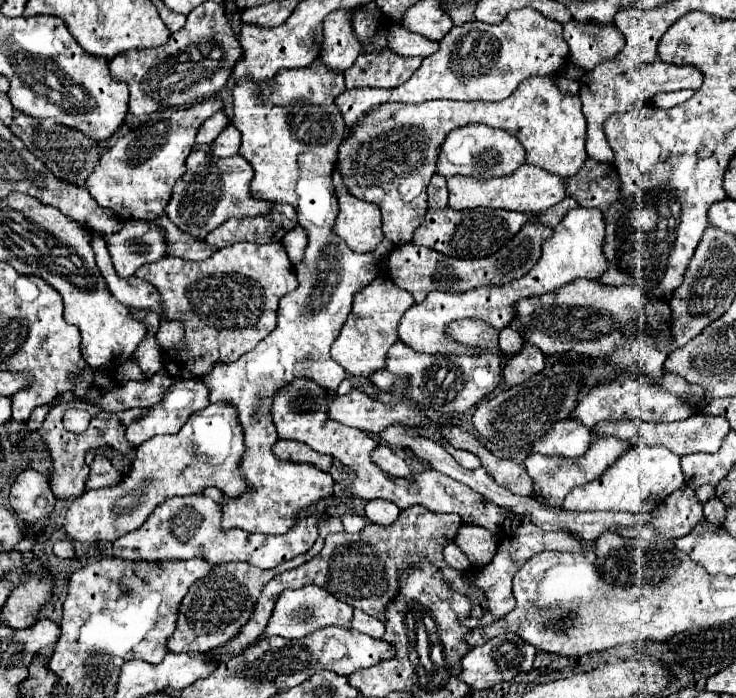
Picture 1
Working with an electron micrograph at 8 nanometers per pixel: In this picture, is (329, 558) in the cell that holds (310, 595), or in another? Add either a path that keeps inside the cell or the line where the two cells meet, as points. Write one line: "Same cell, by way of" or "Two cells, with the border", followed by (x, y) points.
Two cells, with the border (274, 610), (277, 600), (285, 590), (304, 588), (311, 584), (328, 590), (341, 602), (345, 602), (345, 604), (350, 606)

